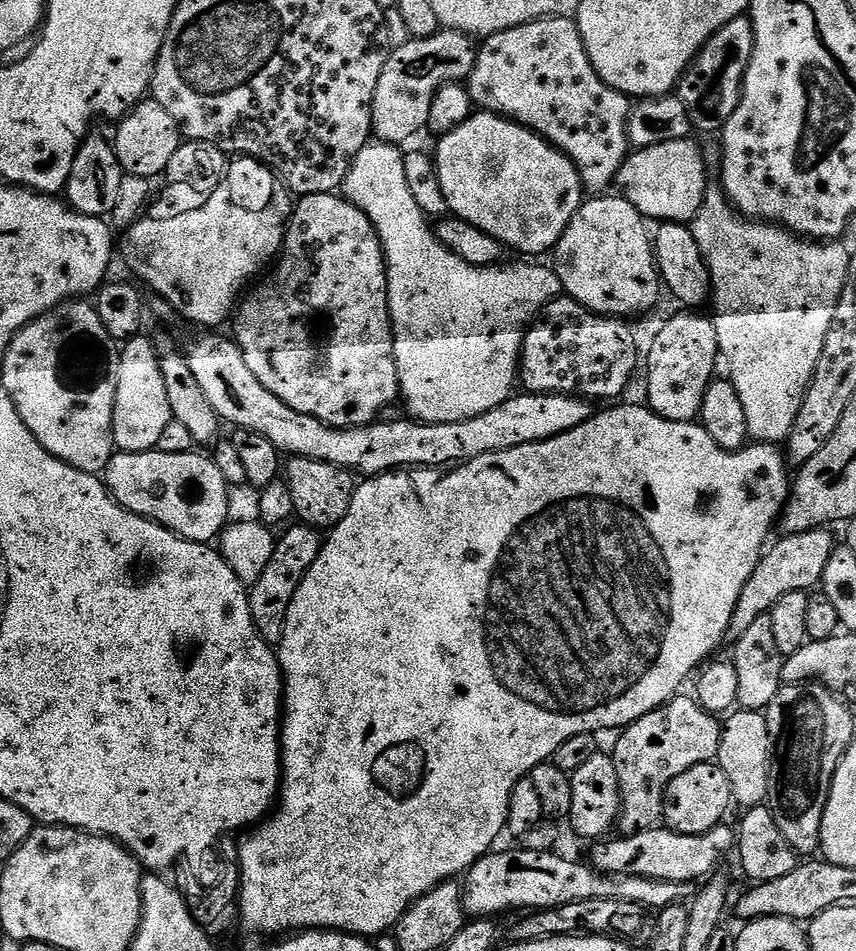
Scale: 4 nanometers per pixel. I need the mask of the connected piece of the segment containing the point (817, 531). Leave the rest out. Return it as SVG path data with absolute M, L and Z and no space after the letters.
M815 528L802 534L785 535L784 540L778 541L776 545L773 543L760 557L754 574L750 574L750 582L746 582L738 598L738 606L728 627L729 633L742 633L758 618L769 615L778 598L815 589L826 570L826 562L830 562L830 554L838 546L837 541L832 541L830 533L828 528Z

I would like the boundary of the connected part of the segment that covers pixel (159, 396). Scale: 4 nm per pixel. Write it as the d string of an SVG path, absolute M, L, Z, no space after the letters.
M137 334L127 341L120 350L120 369L118 370L118 394L114 402L114 442L121 452L151 452L162 438L162 430L172 421L170 398L166 396L166 382L162 376L155 343L147 340L144 334Z

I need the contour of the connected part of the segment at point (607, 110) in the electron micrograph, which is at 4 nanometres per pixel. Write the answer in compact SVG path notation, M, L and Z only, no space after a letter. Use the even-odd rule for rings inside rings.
M549 16L547 19L530 21L487 37L479 45L476 65L468 75L466 87L477 109L516 121L531 132L543 136L552 147L559 148L564 155L569 156L572 165L578 170L581 184L589 193L600 194L615 185L618 170L624 165L624 159L630 151L630 100L606 82L602 82L586 54L582 34L575 19Z

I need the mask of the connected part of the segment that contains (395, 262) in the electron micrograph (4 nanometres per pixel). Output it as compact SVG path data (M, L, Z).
M369 142L354 158L344 179L342 195L368 215L384 251L394 358L407 415L427 424L466 422L478 418L478 414L486 414L486 410L494 410L494 406L502 406L514 394L512 387L518 384L520 350L524 347L526 329L549 300L561 295L555 270L536 264L540 262L480 267L453 254L436 237L429 217L414 202L414 194L406 186L404 152L395 144Z

